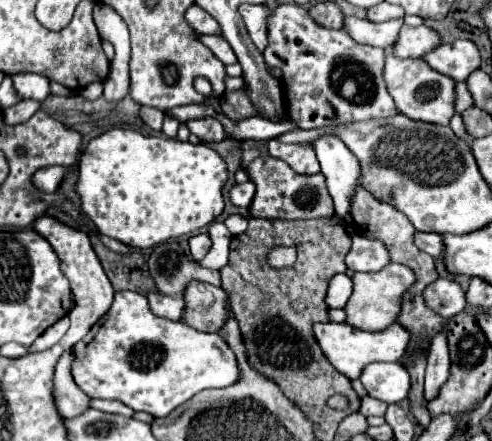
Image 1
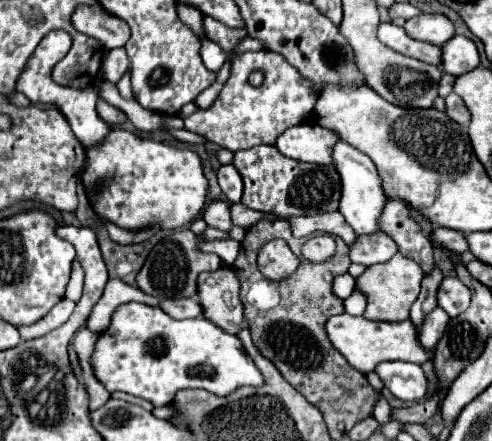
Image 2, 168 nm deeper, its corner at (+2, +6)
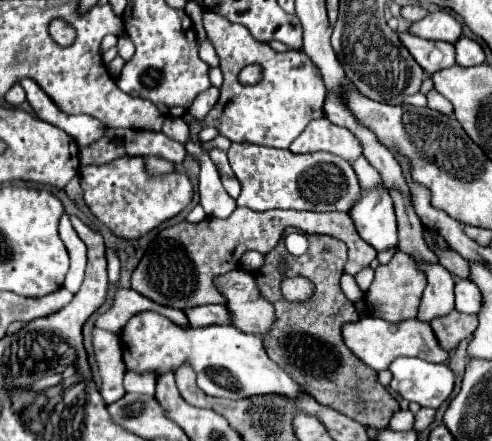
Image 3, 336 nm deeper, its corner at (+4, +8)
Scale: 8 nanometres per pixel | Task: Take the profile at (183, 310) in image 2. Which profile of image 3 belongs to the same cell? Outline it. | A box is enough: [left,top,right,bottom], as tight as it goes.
[185,304,231,328]

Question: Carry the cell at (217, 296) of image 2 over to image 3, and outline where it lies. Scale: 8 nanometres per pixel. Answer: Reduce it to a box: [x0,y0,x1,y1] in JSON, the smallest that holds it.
[215,268,275,336]

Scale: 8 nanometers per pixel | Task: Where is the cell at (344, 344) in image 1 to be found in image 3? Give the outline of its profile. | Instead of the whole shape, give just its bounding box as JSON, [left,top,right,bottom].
[343,316,449,372]

